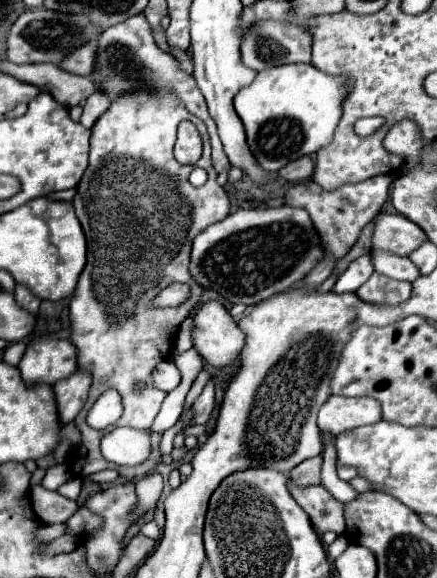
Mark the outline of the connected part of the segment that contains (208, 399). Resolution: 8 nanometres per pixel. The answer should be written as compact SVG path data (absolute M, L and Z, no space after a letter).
M208 381L202 395L192 405L192 413L194 413L192 421L194 421L194 425L204 425L210 419L212 409L214 409L214 383Z

